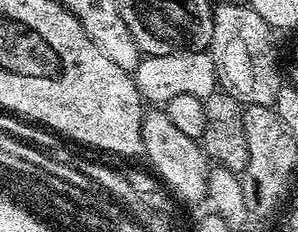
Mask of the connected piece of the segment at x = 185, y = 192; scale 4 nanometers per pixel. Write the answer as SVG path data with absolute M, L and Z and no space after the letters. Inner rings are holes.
M152 107L145 112L142 119L142 141L144 143L143 156L148 157L151 172L179 200L203 202L208 196L208 172L210 170L210 158L204 152L204 146L200 141L190 139L170 123L168 116L164 114L163 108Z

